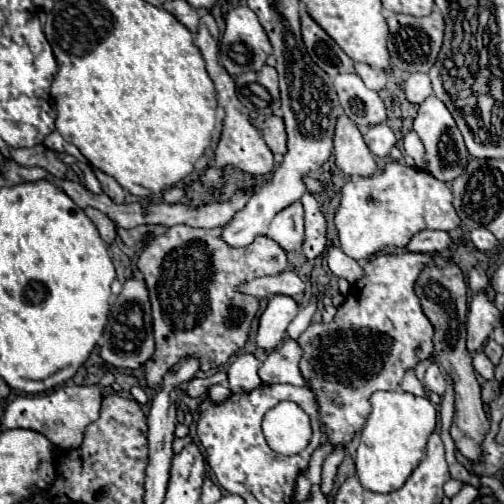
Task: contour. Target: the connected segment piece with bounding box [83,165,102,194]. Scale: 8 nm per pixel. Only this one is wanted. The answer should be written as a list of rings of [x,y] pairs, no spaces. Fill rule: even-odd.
[[[85,166],[84,170],[84,184],[85,186],[92,191],[94,194],[101,194],[102,189],[99,181],[95,177],[94,173],[92,172],[89,166]]]

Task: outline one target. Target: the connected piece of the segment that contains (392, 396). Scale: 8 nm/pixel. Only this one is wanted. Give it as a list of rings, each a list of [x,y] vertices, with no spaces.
[[[403,390],[375,392],[371,398],[371,414],[361,430],[355,466],[357,478],[373,492],[393,492],[403,486],[411,470],[425,458],[427,438],[435,430],[437,410],[427,396],[413,396]]]

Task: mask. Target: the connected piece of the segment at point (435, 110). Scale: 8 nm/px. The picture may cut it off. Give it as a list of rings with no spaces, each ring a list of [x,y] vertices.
[[[429,96],[421,106],[419,112],[413,120],[413,130],[419,134],[423,146],[425,146],[425,172],[429,172],[433,178],[441,180],[441,182],[451,182],[455,180],[459,174],[463,174],[465,166],[467,166],[467,148],[463,144],[463,136],[451,116],[451,112],[447,110],[447,106],[443,106],[443,102],[439,102],[437,96]]]

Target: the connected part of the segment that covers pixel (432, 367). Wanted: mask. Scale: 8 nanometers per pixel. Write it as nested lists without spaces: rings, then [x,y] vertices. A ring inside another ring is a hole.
[[[431,362],[431,364],[427,366],[423,384],[425,384],[429,390],[433,390],[435,394],[439,394],[439,396],[445,394],[445,386],[447,386],[447,382],[445,382],[445,376],[443,376],[441,368],[439,368],[435,362]]]

